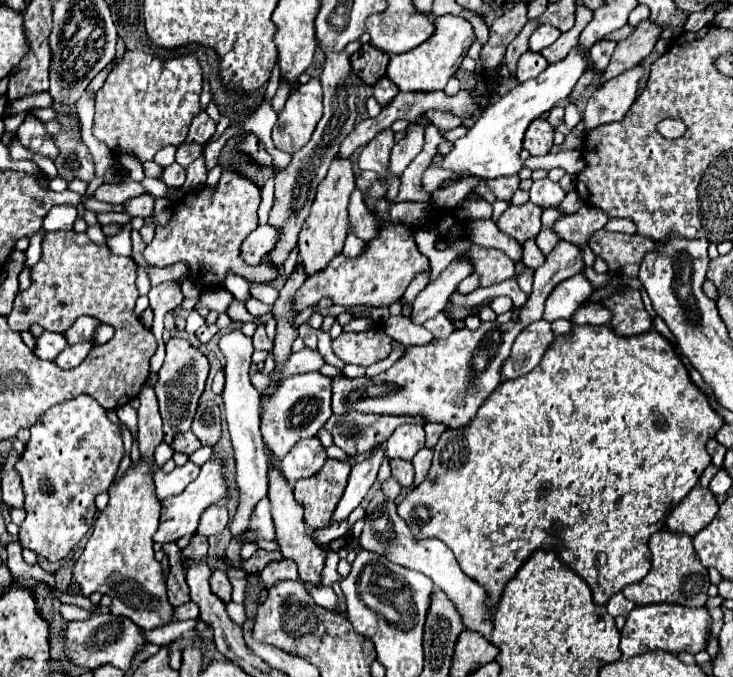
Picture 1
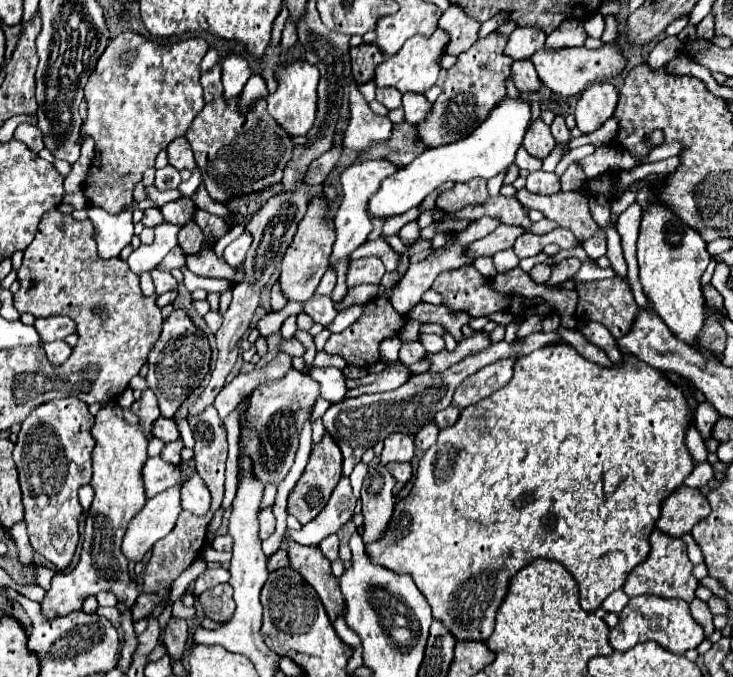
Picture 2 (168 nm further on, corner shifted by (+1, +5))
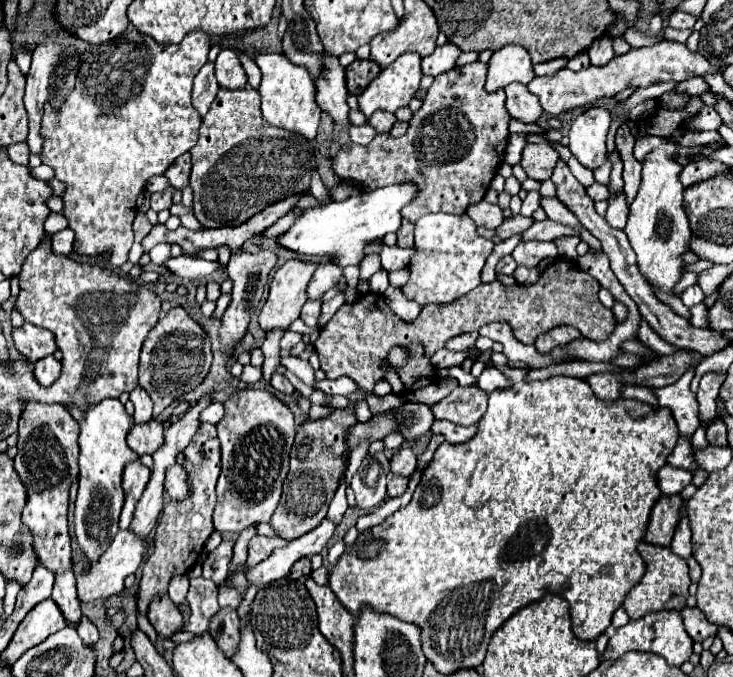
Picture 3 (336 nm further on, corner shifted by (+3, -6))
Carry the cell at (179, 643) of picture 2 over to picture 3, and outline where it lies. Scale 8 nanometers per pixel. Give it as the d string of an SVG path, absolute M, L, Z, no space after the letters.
M156 596L148 608L148 620L156 628L160 636L172 638L176 632L182 630L182 614L178 606L168 596Z

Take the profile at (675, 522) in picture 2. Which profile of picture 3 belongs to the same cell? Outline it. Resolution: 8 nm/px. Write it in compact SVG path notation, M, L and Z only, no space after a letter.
M680 494L660 496L660 500L652 508L652 516L650 516L650 524L644 540L656 546L670 546L674 532L678 528L678 522L682 518L680 516L682 508L684 508L684 498Z

